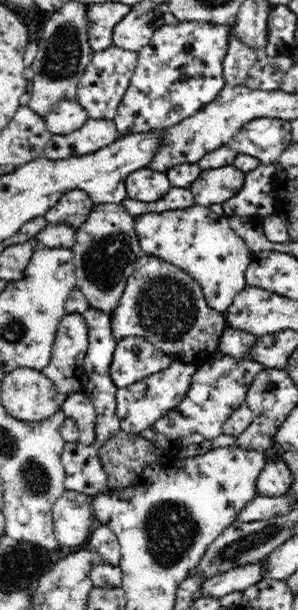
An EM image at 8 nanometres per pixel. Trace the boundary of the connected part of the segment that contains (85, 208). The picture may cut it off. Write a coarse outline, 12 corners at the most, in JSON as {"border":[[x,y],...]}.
{"border":[[64,193],[43,216],[77,229],[95,203],[88,193]]}

